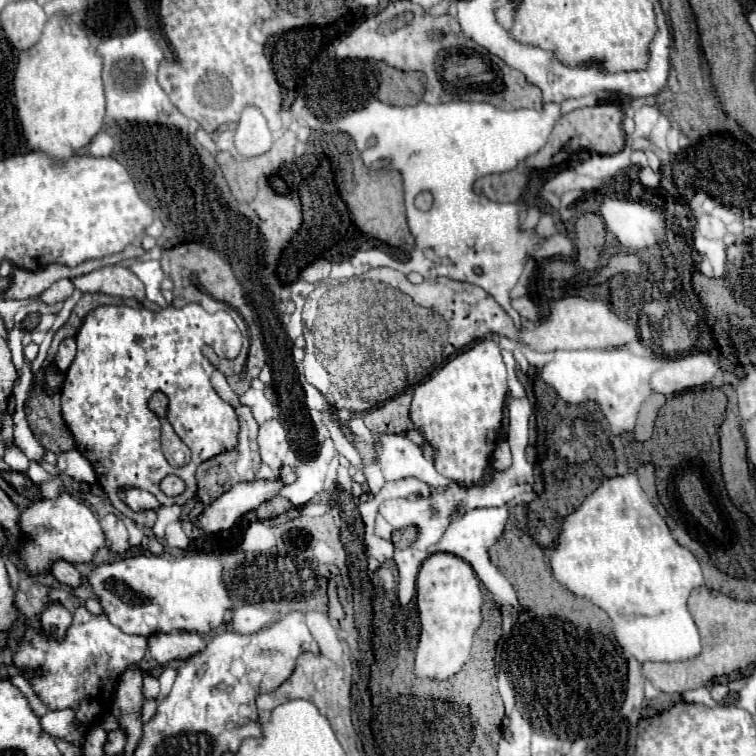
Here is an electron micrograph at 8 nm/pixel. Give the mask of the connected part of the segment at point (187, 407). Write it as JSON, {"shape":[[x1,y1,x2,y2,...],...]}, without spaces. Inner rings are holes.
{"shape":[[191,302,183,308,167,306,159,312,147,308,131,308,131,306,99,306,87,314,81,330,77,332,77,356,65,374,65,382,61,388,61,406,63,406,63,420,75,438,77,450,93,464,97,470,99,484,105,492,105,502,109,502,117,512,129,516,139,526,151,528,155,522,155,512,131,512,127,506,121,504,119,488,121,486,137,486,155,494,155,498,163,506,183,506,197,494,197,480,195,470,201,462,233,450,237,446,239,434,239,420,235,408,221,400,221,396,211,386,213,364,201,354,203,346,211,346,217,356,221,358,235,358,241,350,241,332,235,320,225,312,219,310,215,314,205,312,199,304],[153,392,165,392,169,396,169,422,173,430,181,436,181,440,191,450,191,462,181,468,173,468,161,450,159,444,159,418,147,418,147,398],[175,474,185,480,187,490,181,496,169,498,161,492,159,484,165,476]]}

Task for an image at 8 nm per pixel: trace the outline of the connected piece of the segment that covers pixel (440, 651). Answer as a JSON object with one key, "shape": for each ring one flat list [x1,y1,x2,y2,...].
{"shape":[[433,554,423,562,416,586,421,634,415,672,421,678,447,680,463,668,473,650,473,634,483,621,481,608,485,604,485,594,481,592,481,584,471,566,452,554]]}

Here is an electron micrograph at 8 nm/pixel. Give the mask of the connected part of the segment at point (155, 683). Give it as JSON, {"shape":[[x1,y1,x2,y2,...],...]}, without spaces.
{"shape":[[143,674,143,694,145,694,145,698,157,698,157,694,159,694,159,680,149,676,149,674]]}

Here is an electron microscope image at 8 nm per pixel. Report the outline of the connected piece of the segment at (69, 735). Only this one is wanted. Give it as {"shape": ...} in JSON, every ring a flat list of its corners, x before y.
{"shape":[[55,710,55,712,47,712,45,716,41,716,39,722,47,734,63,738,71,744,83,744,87,728,81,724,75,724,73,716,75,712,71,710]]}

